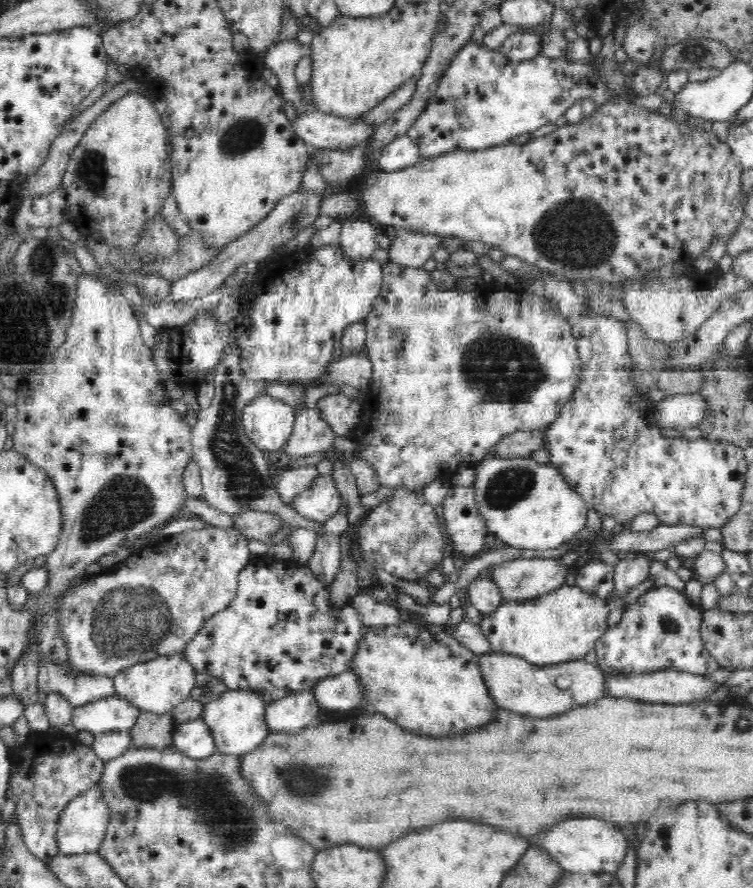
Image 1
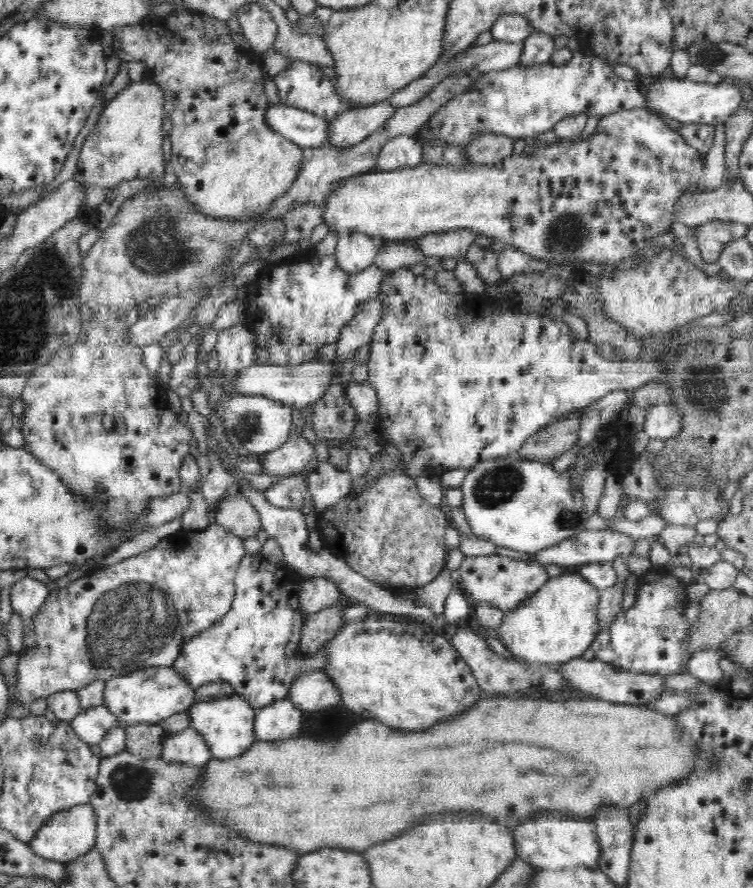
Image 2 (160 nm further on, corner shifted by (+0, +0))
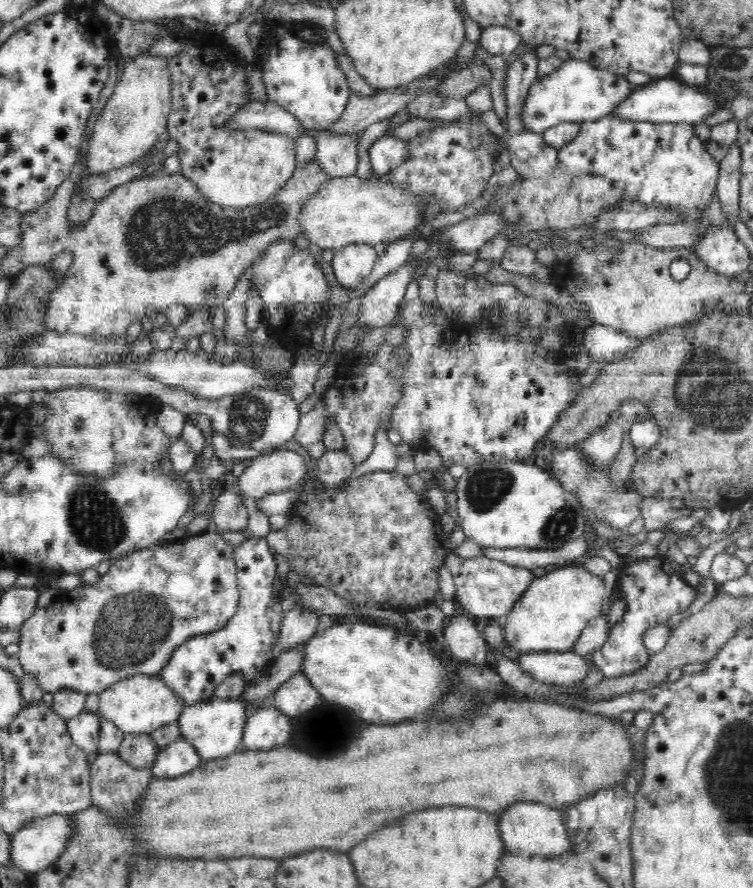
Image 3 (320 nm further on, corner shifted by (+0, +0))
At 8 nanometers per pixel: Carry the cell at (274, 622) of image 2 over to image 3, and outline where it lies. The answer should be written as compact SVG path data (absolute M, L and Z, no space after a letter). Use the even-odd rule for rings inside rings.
M264 537L244 540L237 550L234 550L233 559L237 565L237 587L240 595L238 610L222 628L214 632L193 636L192 639L182 643L169 658L170 664L166 664L166 668L163 668L158 675L188 706L214 697L214 690L224 680L236 675L236 672L244 677L246 685L252 684L256 678L260 678L263 670L272 666L277 656L280 655L280 649L276 647L276 644L280 638L281 622L285 618L285 611L280 604L274 606L274 598L272 598L272 582L277 576L278 561L269 554L269 547Z

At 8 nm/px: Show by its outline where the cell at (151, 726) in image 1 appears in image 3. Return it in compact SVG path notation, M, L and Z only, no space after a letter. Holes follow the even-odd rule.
M140 732L140 734L125 734L116 753L134 768L152 769L159 752L160 748L153 743L150 733Z

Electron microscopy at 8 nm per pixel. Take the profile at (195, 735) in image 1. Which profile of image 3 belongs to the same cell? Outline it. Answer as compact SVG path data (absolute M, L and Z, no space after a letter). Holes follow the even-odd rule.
M179 737L160 750L152 772L156 778L174 778L193 771L201 762L201 755L192 743L185 737Z

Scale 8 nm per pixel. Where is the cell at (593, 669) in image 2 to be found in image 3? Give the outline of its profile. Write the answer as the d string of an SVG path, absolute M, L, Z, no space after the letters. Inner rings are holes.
M573 650L548 654L520 653L515 661L534 680L549 685L582 684L590 672L586 658Z

